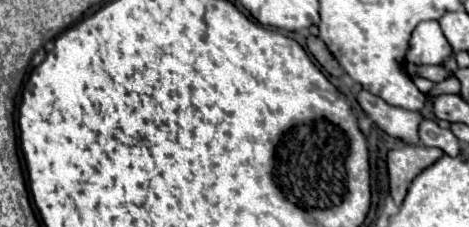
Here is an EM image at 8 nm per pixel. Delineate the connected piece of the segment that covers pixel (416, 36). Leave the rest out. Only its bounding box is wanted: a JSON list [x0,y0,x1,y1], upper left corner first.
[408,21,452,65]

